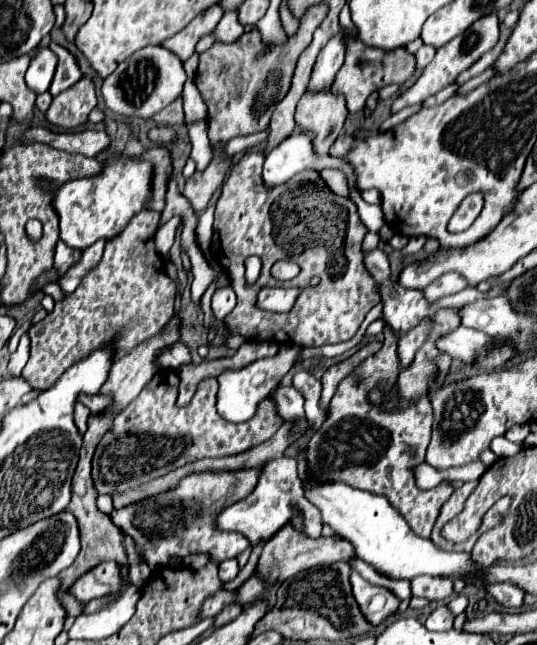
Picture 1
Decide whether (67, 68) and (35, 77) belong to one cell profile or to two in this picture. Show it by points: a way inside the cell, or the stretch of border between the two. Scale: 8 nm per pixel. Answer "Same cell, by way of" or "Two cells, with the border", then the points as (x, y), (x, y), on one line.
Two cells, with the border (49, 47), (49, 49), (52, 52), (54, 52), (54, 54), (56, 54), (56, 56), (58, 57), (57, 68), (49, 91)

